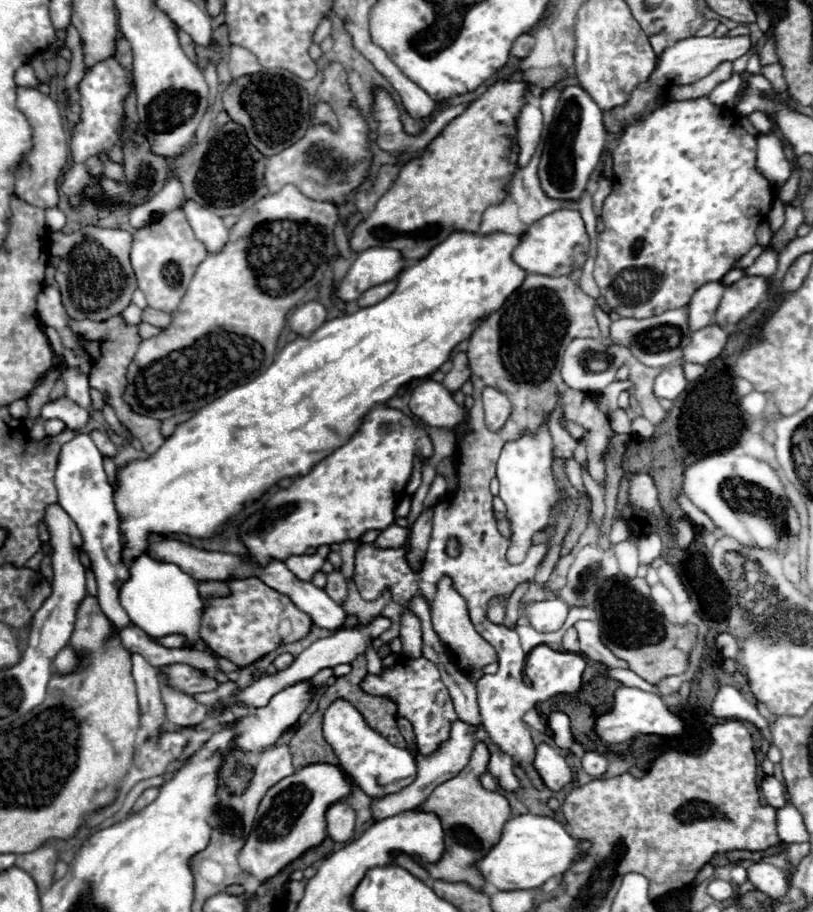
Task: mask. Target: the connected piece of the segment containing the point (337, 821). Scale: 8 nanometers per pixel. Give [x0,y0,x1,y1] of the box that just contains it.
[327,802,355,842]

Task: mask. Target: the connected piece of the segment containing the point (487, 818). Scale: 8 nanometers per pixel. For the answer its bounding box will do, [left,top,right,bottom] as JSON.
[419,742,513,892]

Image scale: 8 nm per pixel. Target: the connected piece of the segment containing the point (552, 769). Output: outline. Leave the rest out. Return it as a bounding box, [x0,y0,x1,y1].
[535,744,573,792]

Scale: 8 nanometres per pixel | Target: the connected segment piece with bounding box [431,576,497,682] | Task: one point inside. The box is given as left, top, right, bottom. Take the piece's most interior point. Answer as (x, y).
(466, 647)

